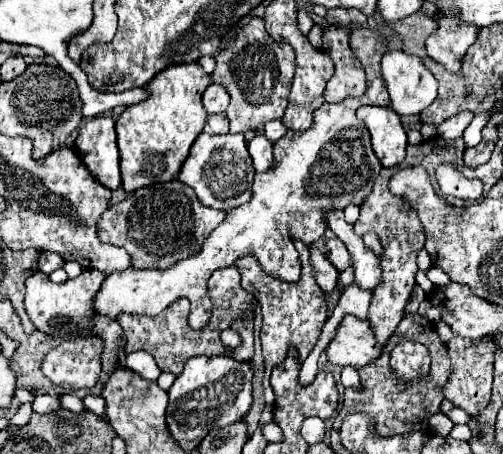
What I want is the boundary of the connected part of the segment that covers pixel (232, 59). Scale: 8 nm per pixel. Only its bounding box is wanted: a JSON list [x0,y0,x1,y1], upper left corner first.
[211,18,293,140]

